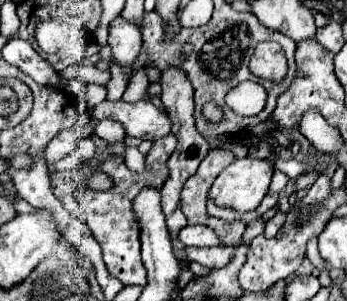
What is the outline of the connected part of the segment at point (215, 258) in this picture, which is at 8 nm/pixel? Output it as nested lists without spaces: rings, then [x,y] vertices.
[[[186,246],[184,254],[186,258],[200,262],[206,268],[220,268],[232,258],[234,246],[212,246],[212,248],[196,248],[196,246]]]

